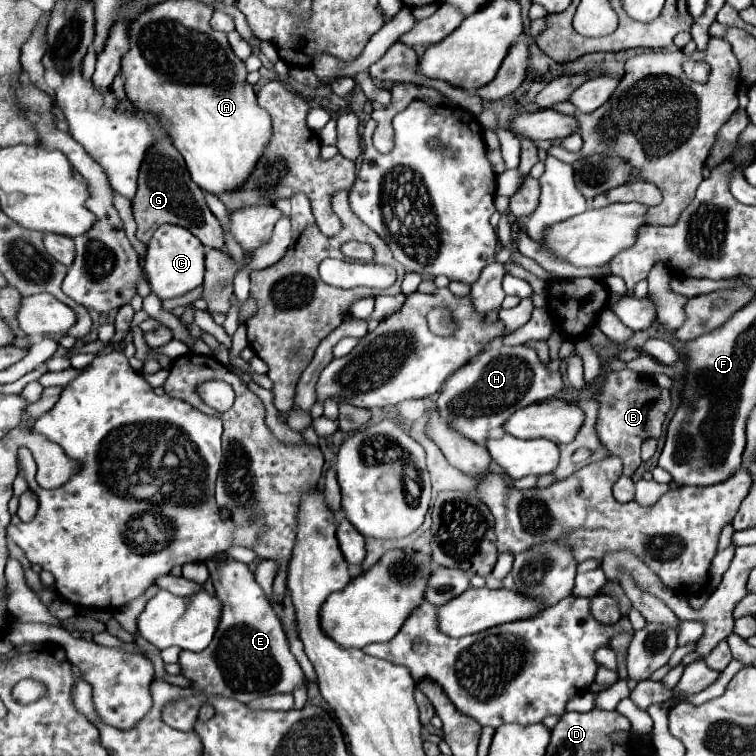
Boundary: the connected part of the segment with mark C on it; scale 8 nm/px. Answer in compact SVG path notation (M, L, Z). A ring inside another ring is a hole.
M160 225L148 243L144 271L150 283L150 291L160 299L172 299L186 295L194 287L202 285L204 277L204 245L188 229L178 225Z

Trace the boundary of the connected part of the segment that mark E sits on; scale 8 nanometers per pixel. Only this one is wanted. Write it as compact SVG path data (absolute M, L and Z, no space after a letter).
M224 555L206 559L204 563L210 571L216 597L222 601L222 617L214 633L214 641L204 651L180 653L182 675L190 679L196 689L204 689L202 695L166 705L162 719L180 731L192 731L198 709L208 695L222 695L250 703L266 693L292 693L304 683L304 673L296 657L290 653L282 623L278 621L262 587L256 583L250 567Z

